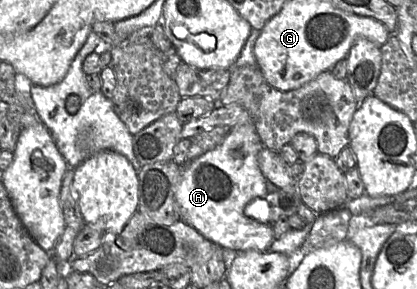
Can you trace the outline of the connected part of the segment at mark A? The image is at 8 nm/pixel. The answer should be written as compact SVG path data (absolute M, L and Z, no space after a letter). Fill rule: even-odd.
M246 123L231 128L224 141L217 148L205 152L201 156L182 166L181 175L175 189L175 201L180 211L180 219L193 226L207 240L221 246L222 248L231 249L237 252L244 252L251 249L258 250L260 252L268 251L274 241L272 224L262 223L246 214L246 207L252 201L261 200L262 202L264 201L263 197L266 193L268 193L266 188L266 178L262 174L257 161L258 153L263 147L264 145L257 133L254 123Z

